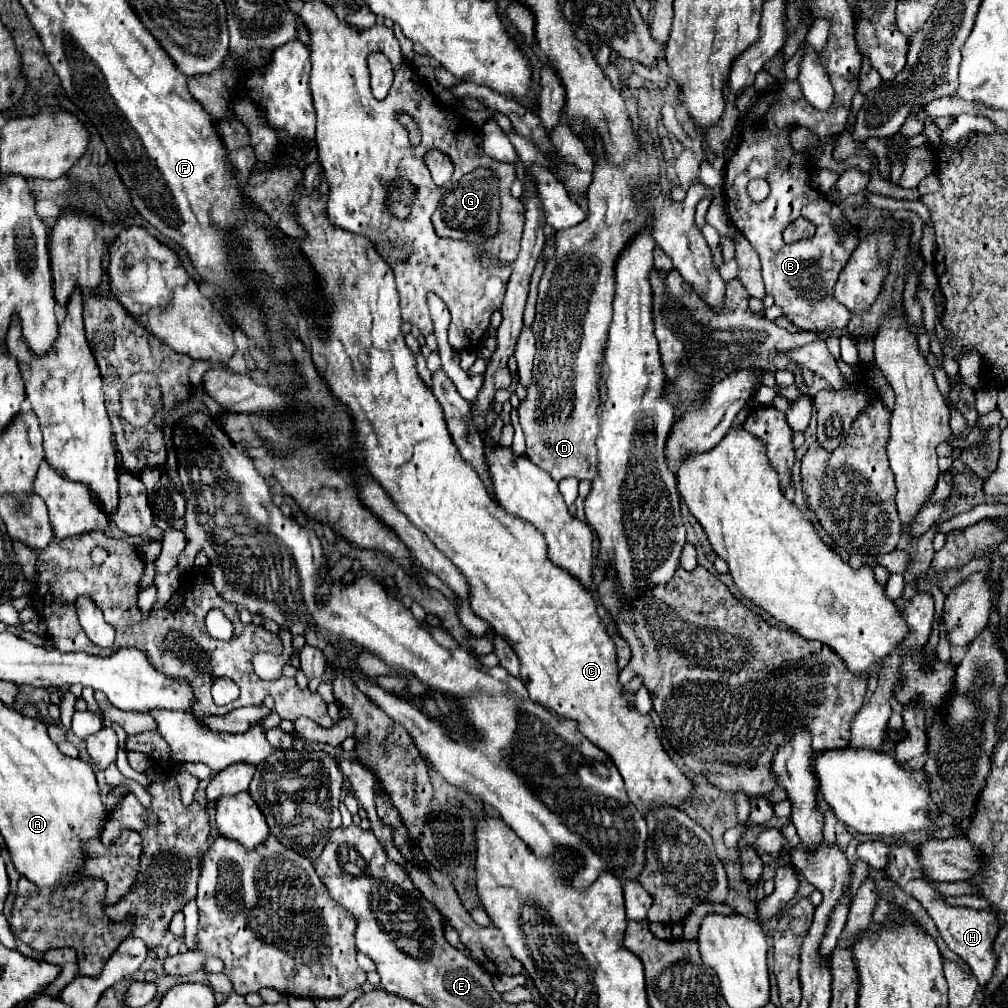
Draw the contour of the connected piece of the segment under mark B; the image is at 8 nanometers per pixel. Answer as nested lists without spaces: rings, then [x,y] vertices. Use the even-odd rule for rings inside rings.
[[[797,81],[781,83],[773,93],[761,95],[753,109],[745,117],[743,143],[735,155],[727,161],[725,171],[725,195],[729,205],[731,223],[747,237],[751,247],[761,259],[761,271],[767,293],[775,297],[775,305],[781,305],[785,315],[803,331],[833,333],[847,327],[851,313],[845,305],[833,299],[833,285],[849,261],[859,237],[853,233],[843,245],[837,243],[837,233],[831,227],[833,219],[841,219],[841,209],[829,203],[821,191],[813,189],[809,183],[807,169],[803,165],[805,157],[795,153],[789,143],[789,133],[797,125],[809,127],[819,139],[835,137],[845,131],[849,109],[841,103],[833,103],[829,111],[817,111],[809,107],[797,87]],[[755,177],[765,177],[771,185],[771,193],[765,201],[755,203],[747,195],[747,183]],[[805,217],[817,225],[813,239],[803,239],[787,245],[783,241],[783,231],[789,221]]]

